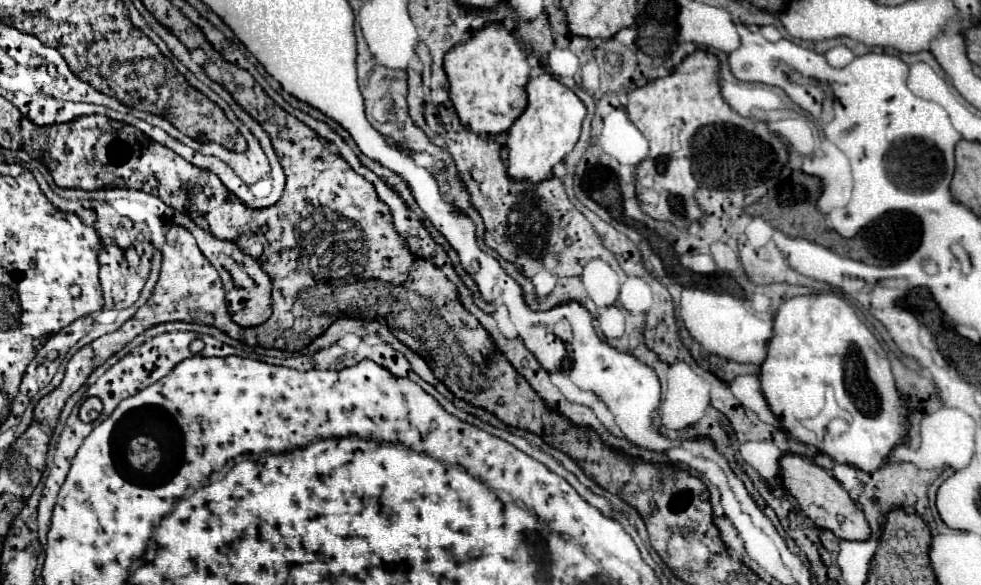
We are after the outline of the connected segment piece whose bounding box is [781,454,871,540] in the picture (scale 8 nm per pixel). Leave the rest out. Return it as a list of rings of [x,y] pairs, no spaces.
[[[787,454],[781,460],[781,472],[783,472],[781,474],[783,486],[799,502],[803,514],[809,516],[819,528],[831,530],[841,540],[867,540],[871,536],[871,528],[863,510],[857,508],[857,504],[851,500],[847,490],[821,466],[805,460],[803,456]]]

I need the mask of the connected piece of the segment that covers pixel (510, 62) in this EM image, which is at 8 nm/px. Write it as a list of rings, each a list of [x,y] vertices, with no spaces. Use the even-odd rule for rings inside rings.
[[[493,22],[473,32],[473,36],[453,46],[445,54],[451,102],[467,128],[479,134],[501,134],[521,116],[527,106],[529,62],[523,44],[501,22]]]

